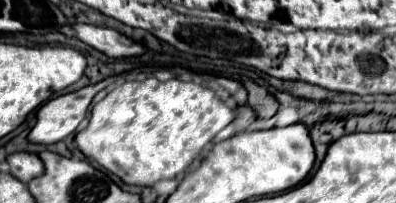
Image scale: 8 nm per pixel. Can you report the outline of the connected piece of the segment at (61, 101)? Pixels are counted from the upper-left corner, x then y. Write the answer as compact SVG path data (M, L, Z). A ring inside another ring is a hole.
M105 79L97 85L77 89L73 93L59 95L55 99L43 103L37 111L37 123L27 135L29 143L51 145L51 143L63 141L67 135L75 133L77 125L87 115L87 107L89 107L91 99L107 85L109 85L109 79Z

